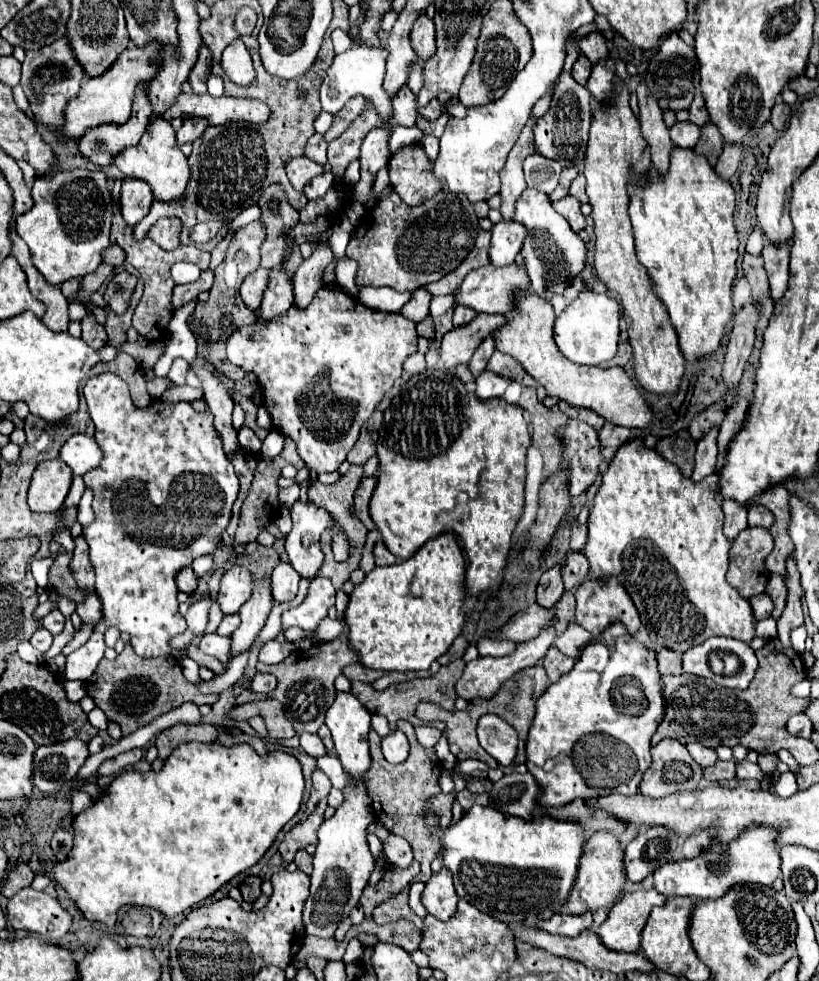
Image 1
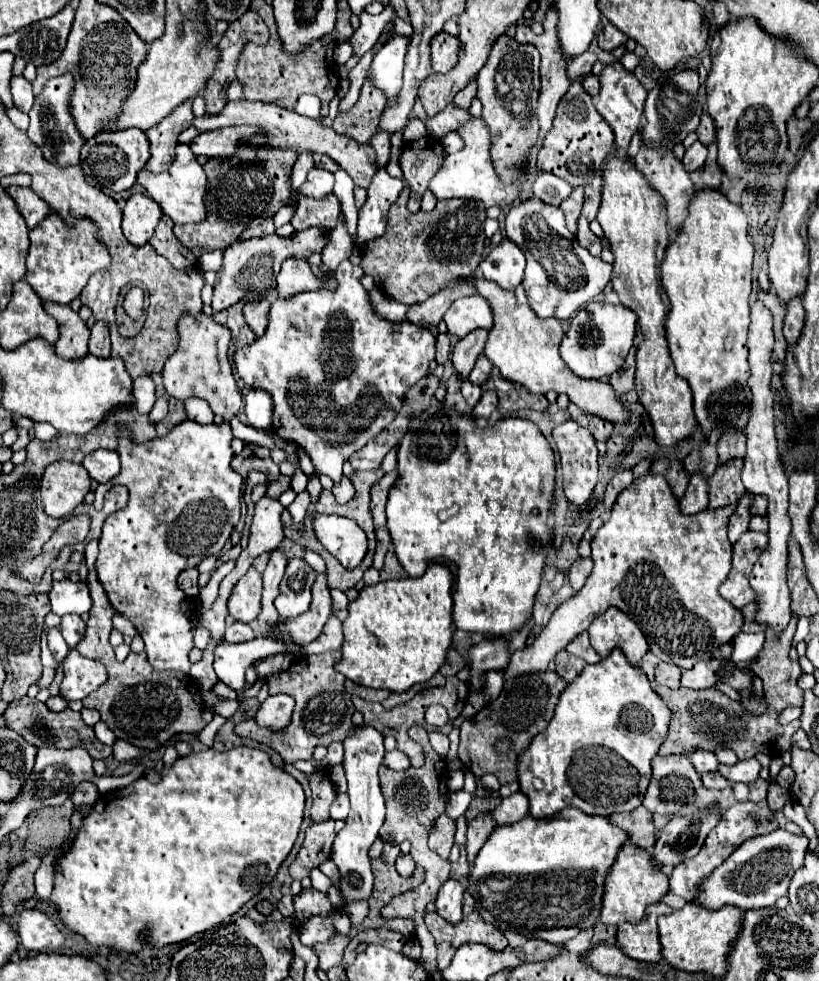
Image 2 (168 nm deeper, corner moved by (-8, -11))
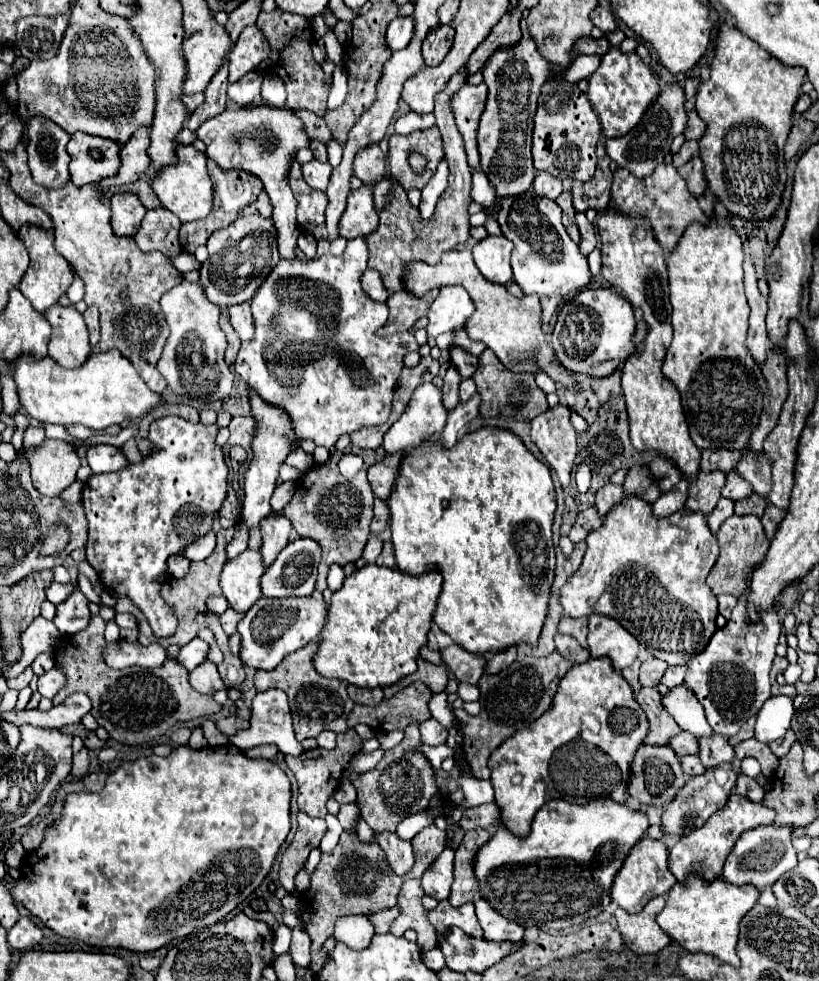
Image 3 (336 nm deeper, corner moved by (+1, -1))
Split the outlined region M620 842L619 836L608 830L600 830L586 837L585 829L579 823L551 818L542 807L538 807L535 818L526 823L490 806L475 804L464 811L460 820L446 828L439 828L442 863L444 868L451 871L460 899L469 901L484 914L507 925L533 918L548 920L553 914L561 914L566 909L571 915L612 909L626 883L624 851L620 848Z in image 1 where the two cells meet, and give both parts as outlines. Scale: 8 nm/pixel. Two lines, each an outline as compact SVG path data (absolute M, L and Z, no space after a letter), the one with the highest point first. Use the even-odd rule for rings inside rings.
M479 804L469 807L469 810L464 811L461 815L461 819L453 822L446 828L439 828L439 844L441 845L441 856L444 868L451 871L452 879L454 880L454 888L460 899L469 901L469 904L478 908L484 914L488 914L491 918L502 922L504 924L527 922L527 920L533 920L533 918L542 918L548 920L553 914L561 914L566 910L566 897L569 895L570 888L573 887L573 883L576 880L577 867L580 861L582 853L582 847L586 839L585 829L576 823L576 821L567 822L564 820L557 820L547 815L546 809L538 807L535 813L535 818L526 823L523 819L517 817L505 815L505 812L499 812L494 808L480 806Z
M600 830L586 837L577 867L576 880L566 897L565 907L571 915L579 915L587 911L596 912L599 909L612 909L615 902L618 901L622 894L622 886L626 883L623 863L624 851L620 848L620 842L619 836L608 830Z

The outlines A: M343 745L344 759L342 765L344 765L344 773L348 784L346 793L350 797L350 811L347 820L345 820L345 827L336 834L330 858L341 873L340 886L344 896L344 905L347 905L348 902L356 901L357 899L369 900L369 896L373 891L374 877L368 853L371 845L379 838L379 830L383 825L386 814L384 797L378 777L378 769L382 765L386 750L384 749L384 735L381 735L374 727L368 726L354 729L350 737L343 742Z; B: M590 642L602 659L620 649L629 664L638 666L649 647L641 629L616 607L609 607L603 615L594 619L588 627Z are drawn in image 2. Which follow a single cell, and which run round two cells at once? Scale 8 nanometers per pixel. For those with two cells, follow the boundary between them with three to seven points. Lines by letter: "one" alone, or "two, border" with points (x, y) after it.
A: one
B: one

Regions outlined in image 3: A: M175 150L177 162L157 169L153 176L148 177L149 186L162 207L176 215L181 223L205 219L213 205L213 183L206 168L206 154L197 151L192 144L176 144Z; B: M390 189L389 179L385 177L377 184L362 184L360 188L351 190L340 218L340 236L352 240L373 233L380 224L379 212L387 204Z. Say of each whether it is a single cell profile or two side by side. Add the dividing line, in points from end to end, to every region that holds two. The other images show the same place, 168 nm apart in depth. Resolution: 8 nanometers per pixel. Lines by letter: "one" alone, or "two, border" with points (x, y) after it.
A: one
B: two, border (376, 184), (372, 189), (372, 195), (375, 209), (378, 212)

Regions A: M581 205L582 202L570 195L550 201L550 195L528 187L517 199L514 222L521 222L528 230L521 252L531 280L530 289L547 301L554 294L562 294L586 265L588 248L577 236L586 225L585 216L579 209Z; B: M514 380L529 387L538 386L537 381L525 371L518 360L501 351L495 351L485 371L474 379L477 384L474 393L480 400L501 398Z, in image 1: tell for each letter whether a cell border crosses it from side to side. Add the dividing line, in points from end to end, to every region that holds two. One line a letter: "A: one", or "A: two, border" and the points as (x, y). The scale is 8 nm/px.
A: two, border (552, 201), (552, 207), (576, 233)
B: two, border (485, 369), (490, 369), (502, 375), (508, 375), (513, 380)

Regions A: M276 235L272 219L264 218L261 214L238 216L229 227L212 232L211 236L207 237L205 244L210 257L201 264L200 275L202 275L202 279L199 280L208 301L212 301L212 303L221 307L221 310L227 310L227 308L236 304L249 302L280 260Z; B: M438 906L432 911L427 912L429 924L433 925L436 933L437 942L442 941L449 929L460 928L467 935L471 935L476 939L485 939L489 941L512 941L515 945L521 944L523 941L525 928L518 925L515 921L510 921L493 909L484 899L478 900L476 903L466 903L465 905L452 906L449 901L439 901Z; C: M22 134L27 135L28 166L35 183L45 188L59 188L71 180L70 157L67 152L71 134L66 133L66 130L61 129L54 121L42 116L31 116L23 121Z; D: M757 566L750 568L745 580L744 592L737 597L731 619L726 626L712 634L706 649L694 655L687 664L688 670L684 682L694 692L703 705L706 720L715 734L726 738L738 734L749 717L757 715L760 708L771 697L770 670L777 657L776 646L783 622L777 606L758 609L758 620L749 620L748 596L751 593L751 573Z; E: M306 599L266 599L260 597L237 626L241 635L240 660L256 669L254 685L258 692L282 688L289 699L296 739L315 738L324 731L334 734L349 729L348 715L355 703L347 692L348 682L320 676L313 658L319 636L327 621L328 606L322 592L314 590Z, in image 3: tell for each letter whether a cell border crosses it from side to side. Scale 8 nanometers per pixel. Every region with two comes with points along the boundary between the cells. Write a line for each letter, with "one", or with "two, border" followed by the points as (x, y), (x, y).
A: one
B: two, border (473, 904), (478, 921), (485, 938)
C: one
D: one
E: two, border (317, 641), (315, 639), (308, 641), (302, 647), (289, 652), (271, 669), (257, 670)

